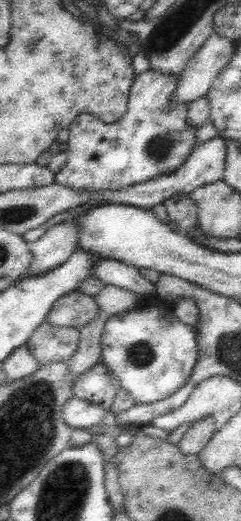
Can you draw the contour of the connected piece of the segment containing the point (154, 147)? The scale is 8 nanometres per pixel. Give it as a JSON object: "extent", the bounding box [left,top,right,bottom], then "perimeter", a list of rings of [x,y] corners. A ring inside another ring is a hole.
{"extent":[54,70,197,190],"perimeter":[[[146,70],[141,74],[137,75],[132,83],[131,91],[129,94],[129,101],[127,103],[126,113],[114,121],[114,123],[106,124],[100,120],[96,115],[92,113],[81,113],[75,117],[75,120],[69,125],[69,138],[68,138],[68,147],[65,149],[67,153],[67,162],[62,167],[62,169],[55,173],[54,183],[66,187],[70,187],[76,190],[103,190],[103,189],[122,189],[128,187],[129,185],[134,185],[135,183],[142,183],[143,181],[148,181],[149,179],[157,178],[158,175],[166,175],[166,173],[172,173],[176,171],[181,165],[184,165],[188,155],[194,151],[196,145],[196,131],[197,129],[188,122],[188,102],[176,102],[173,101],[175,95],[175,87],[178,83],[178,76],[174,74],[166,74],[164,72],[158,72],[154,70]]]}

